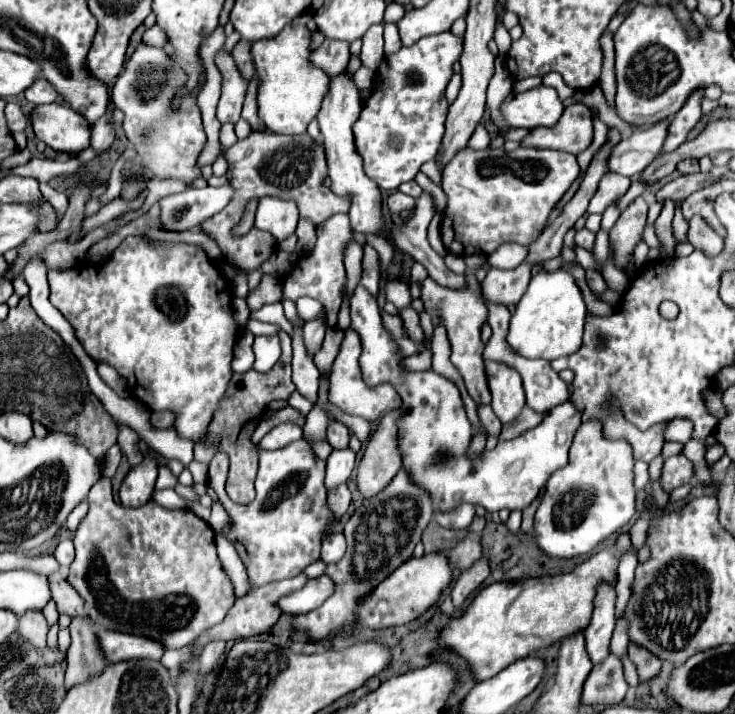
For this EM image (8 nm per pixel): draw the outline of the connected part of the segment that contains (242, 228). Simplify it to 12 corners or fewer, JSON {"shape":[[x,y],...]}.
{"shape":[[256,203],[246,207],[240,225],[234,229],[236,235],[244,233],[254,225]]}

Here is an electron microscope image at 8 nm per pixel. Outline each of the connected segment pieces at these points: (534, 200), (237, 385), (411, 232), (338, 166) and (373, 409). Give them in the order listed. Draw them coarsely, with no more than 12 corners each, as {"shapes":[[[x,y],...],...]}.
{"shapes":[[[458,151],[442,171],[454,255],[534,243],[572,153]],[[290,335],[268,373],[234,373],[194,459],[230,457],[226,483],[236,503],[254,499],[254,423],[292,383]],[[432,195],[416,199],[416,213],[392,229],[394,245],[412,255],[440,285],[466,285],[430,247],[426,227],[434,217]],[[344,71],[318,113],[330,189],[354,231],[386,237],[380,187],[352,125],[362,101]],[[348,327],[332,365],[328,399],[378,421],[398,409],[392,385],[368,387],[360,335]]]}

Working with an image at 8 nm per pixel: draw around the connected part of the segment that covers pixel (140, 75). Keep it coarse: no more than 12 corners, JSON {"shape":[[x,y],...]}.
{"shape":[[138,45],[112,101],[136,161],[190,187],[206,135],[186,75]]}

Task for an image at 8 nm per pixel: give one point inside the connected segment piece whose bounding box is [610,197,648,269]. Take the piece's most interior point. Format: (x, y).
(624, 235)

